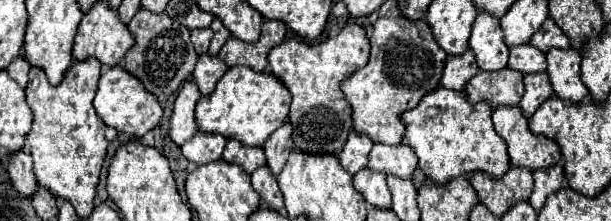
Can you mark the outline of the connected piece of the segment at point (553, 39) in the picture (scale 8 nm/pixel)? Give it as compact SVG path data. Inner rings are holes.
M548 18L544 22L544 26L532 36L532 46L536 46L538 50L544 50L548 52L550 48L570 48L570 42L568 42L568 36Z

